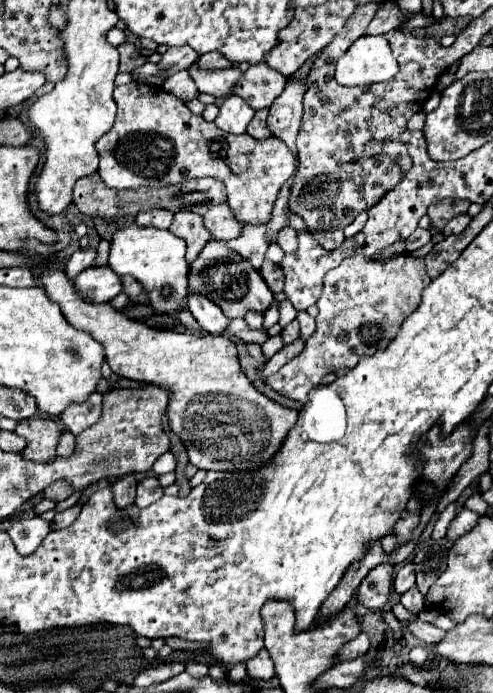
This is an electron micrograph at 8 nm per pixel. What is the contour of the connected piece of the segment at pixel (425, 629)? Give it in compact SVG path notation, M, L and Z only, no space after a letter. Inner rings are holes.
M416 620L416 622L408 622L406 628L426 646L432 646L436 642L440 642L440 638L444 638L446 630L440 630L428 622L422 622L422 620Z

